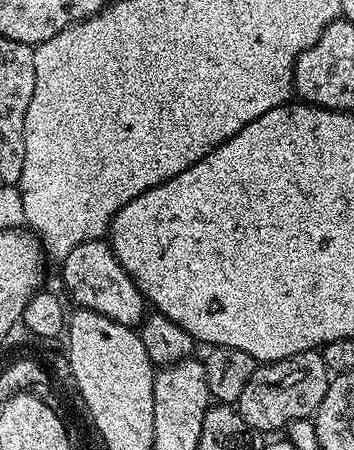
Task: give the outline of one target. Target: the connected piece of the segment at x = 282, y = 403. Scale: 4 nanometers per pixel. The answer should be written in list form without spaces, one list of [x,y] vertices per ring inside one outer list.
[[[318,350],[296,352],[296,356],[288,356],[284,360],[259,364],[256,372],[252,372],[252,380],[244,384],[236,409],[251,430],[282,432],[291,422],[299,422],[318,413],[331,381],[332,371],[326,367]]]

